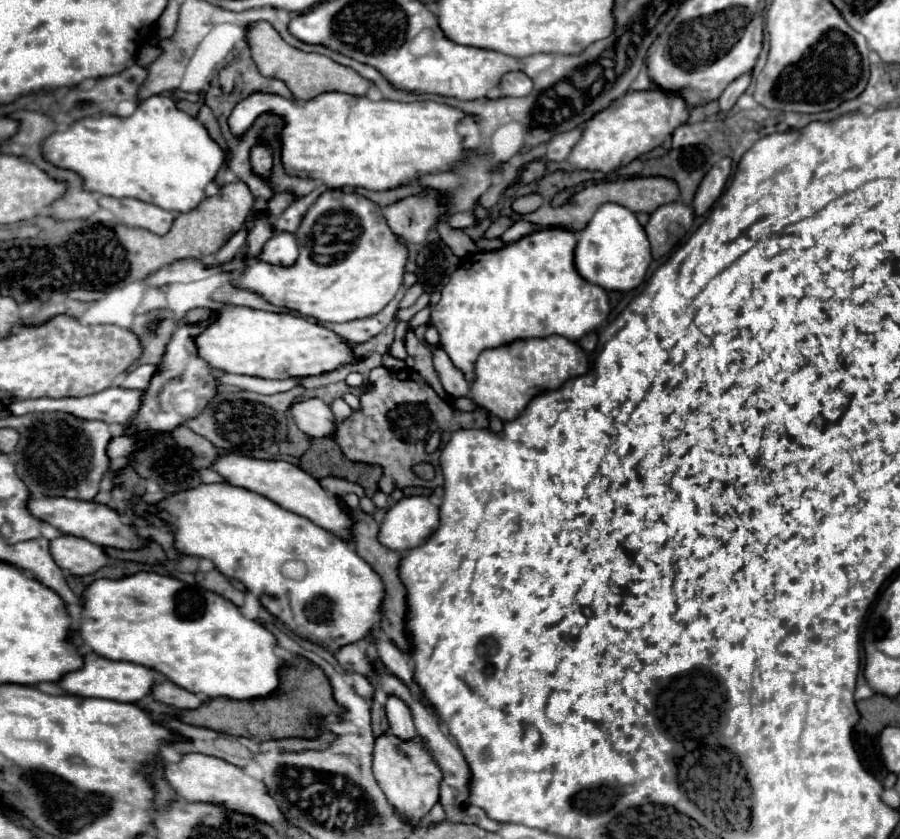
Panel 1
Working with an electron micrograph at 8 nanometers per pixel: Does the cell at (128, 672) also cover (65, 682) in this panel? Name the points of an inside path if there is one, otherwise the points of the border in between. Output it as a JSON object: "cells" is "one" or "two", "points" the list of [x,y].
{"cells":"one","points":[[102,663],[91,669]]}

